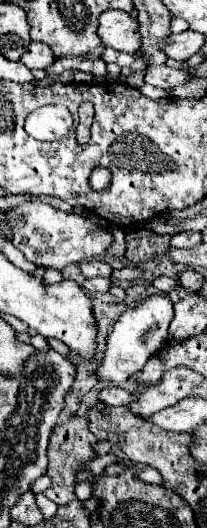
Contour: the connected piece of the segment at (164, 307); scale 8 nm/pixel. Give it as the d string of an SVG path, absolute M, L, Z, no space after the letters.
M165 293L151 295L141 305L137 305L135 309L125 311L117 319L111 335L107 337L105 357L97 365L95 375L101 381L107 381L109 385L123 385L131 375L135 375L139 369L143 369L143 365L155 353L155 349L159 351L165 345L171 319L173 319L173 303L171 303L169 295L165 295Z

